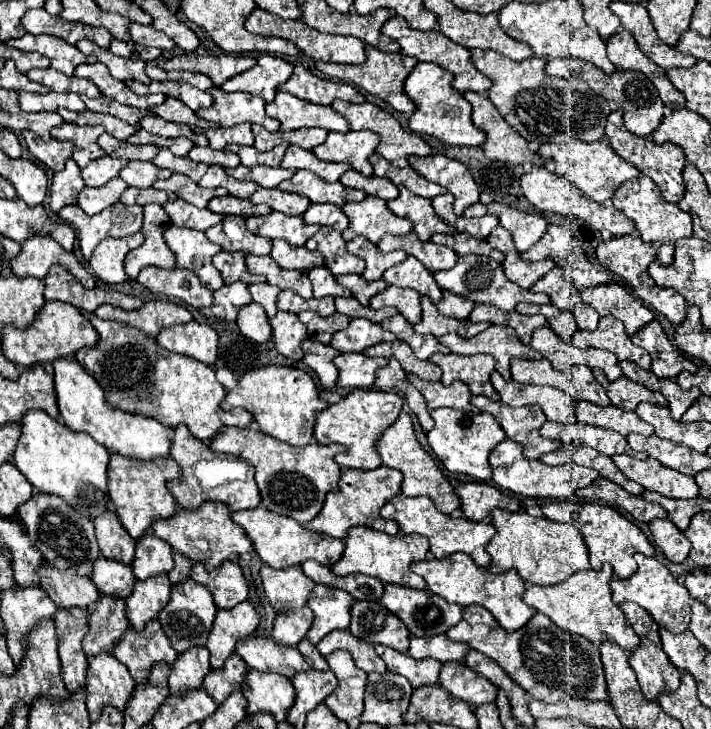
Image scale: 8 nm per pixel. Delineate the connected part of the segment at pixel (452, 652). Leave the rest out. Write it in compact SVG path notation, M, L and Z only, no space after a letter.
M434 635L428 639L416 639L410 637L410 649L408 655L414 659L426 659L426 657L434 657L442 663L448 661L462 661L468 653L468 645L460 643L460 641L452 641L446 635Z

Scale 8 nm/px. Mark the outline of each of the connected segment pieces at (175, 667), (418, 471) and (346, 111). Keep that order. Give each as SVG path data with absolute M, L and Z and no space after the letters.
M190 647L188 651L180 653L176 657L176 663L172 663L172 671L168 677L168 685L172 693L190 691L202 685L206 673L210 671L210 651L206 647Z
M400 413L398 419L386 427L380 435L380 439L376 441L376 451L380 453L380 459L386 467L392 467L396 471L402 473L402 487L400 487L400 493L402 495L408 495L408 497L430 497L434 501L434 505L438 507L438 511L442 513L452 513L454 509L460 507L460 499L456 497L454 489L450 487L448 479L444 477L442 469L438 467L438 463L422 449L422 445L418 443L416 435L414 435L414 425L412 425L412 419L408 413Z
M334 101L332 109L336 113L340 113L350 123L350 129L370 129L370 131L374 131L380 137L376 153L382 155L386 161L390 161L396 167L406 167L406 157L408 155L420 155L420 157L430 155L430 145L426 141L422 141L416 133L402 129L400 123L388 111L384 111L384 109L380 109L380 107L372 105L372 103L350 105L350 103L344 103L344 101Z

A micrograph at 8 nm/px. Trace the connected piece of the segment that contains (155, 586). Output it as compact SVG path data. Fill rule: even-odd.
M154 575L152 579L136 581L132 595L126 599L126 615L136 631L142 631L150 619L156 619L160 609L170 601L168 575Z

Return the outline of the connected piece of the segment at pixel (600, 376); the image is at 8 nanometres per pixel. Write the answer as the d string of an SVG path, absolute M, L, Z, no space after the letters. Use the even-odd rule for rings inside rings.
M600 369L592 371L596 381L606 389L606 395L610 397L612 405L624 409L624 411L634 411L638 407L638 403L652 403L652 405L666 405L664 395L660 395L658 391L648 391L646 387L628 381L626 377L620 377L616 381L608 381L606 375Z

